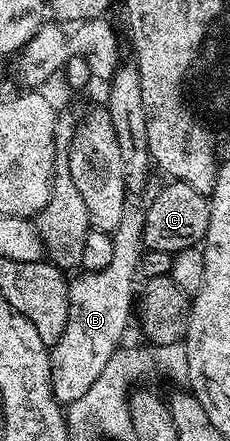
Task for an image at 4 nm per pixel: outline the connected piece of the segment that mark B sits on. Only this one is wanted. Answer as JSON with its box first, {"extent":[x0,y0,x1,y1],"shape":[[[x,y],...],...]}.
{"extent":[50,212,145,404],"shape":[[[128,212],[121,216],[115,233],[110,235],[113,244],[113,258],[105,268],[84,273],[84,278],[72,277],[69,282],[69,320],[61,340],[50,347],[51,383],[55,398],[61,404],[81,400],[89,392],[93,380],[105,372],[105,364],[120,349],[127,321],[133,318],[133,299],[137,294],[135,273],[141,270],[141,259],[145,253],[143,245],[142,213]]]}

